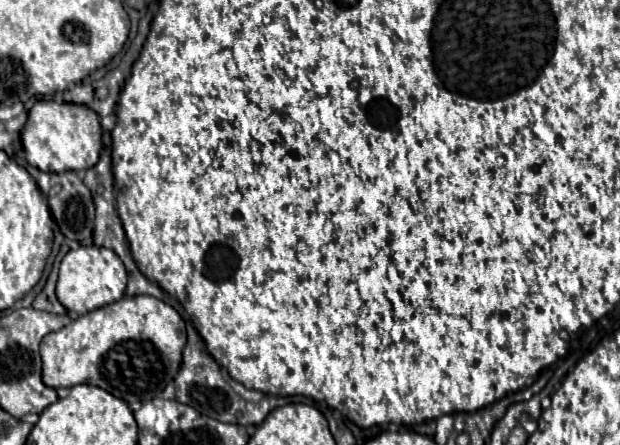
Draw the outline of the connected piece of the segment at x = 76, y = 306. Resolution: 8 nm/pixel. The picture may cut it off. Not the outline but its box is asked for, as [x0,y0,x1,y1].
[56,247,126,315]

